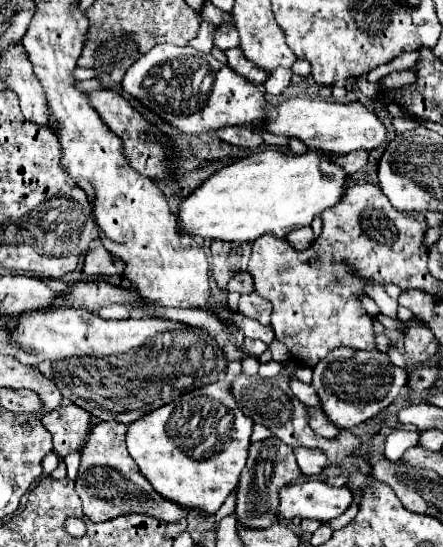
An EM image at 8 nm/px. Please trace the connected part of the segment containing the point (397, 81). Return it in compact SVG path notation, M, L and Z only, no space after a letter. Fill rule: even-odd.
M406 69L406 73L390 73L390 75L382 77L380 83L384 87L402 87L402 85L410 85L414 79L416 79L416 73Z

